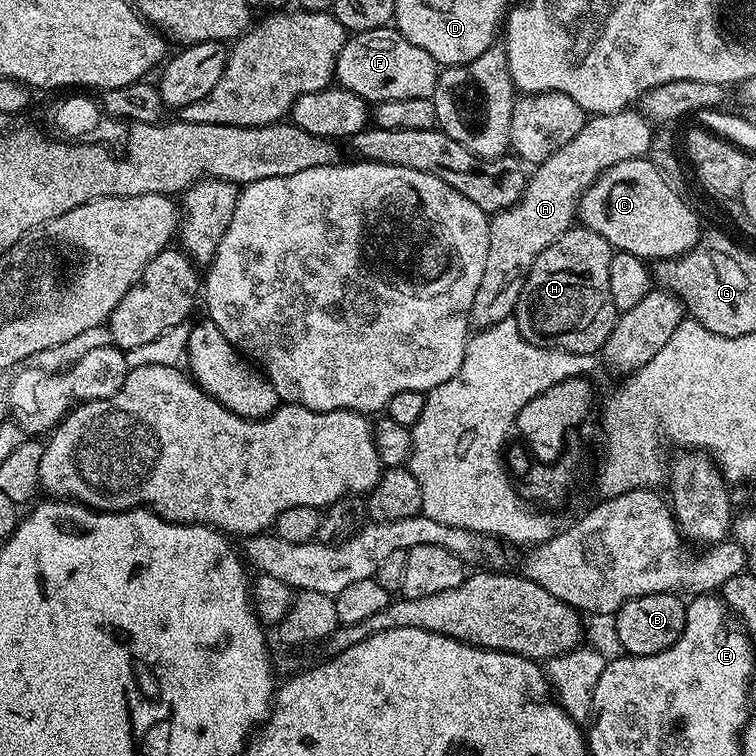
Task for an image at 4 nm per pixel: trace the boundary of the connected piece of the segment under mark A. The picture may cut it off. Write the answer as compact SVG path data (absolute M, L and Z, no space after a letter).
M640 110L593 115L585 119L582 130L578 130L578 134L574 134L562 150L535 165L520 201L495 213L489 224L487 221L490 246L486 254L486 270L482 270L482 282L478 286L478 294L474 294L470 313L471 323L477 329L488 328L515 313L524 279L534 266L536 256L573 227L578 216L580 195L610 166L623 160L647 157L653 131L653 121Z

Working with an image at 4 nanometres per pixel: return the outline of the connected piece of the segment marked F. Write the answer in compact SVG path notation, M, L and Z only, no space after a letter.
M385 26L357 32L345 39L342 54L338 54L334 80L339 87L377 105L402 98L430 98L440 73L436 60L422 46L414 46L395 27Z

